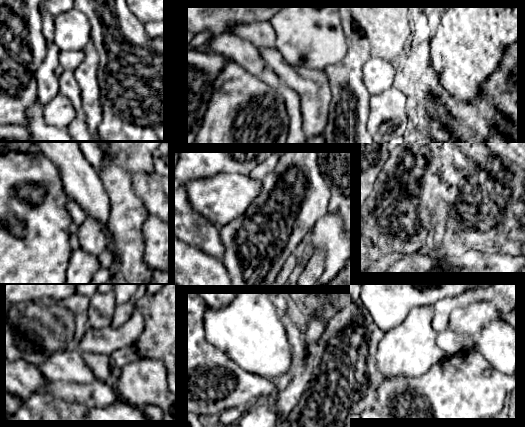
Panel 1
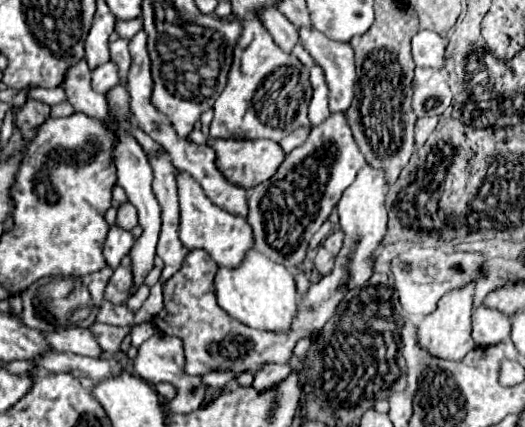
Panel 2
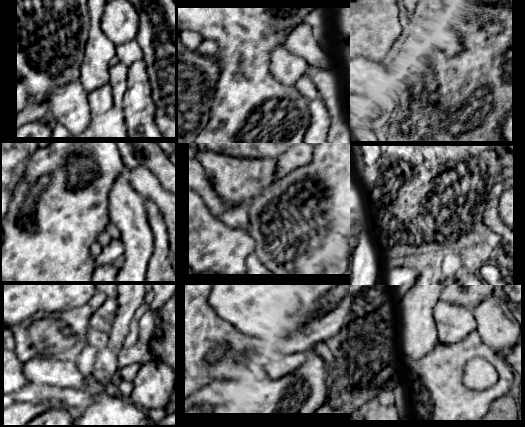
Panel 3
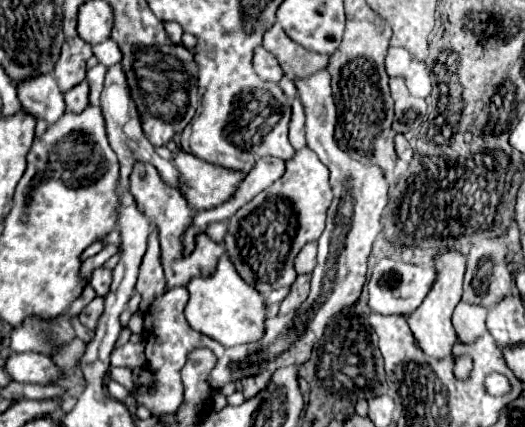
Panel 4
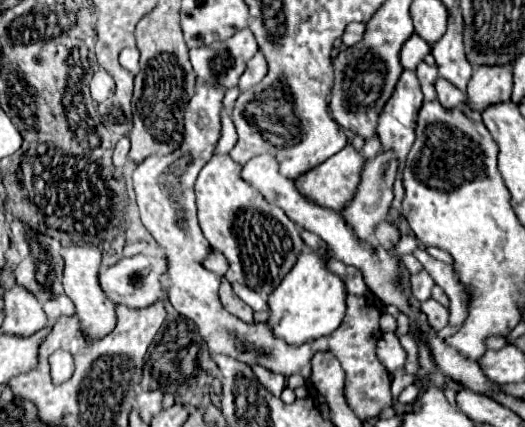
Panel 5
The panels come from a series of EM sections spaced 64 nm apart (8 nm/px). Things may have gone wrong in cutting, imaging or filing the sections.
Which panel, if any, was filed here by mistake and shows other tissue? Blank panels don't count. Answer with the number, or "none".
none

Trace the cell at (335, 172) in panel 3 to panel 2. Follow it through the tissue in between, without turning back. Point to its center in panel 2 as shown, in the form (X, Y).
(284, 211)

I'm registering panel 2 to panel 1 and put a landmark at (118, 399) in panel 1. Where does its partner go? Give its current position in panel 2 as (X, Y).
(136, 376)

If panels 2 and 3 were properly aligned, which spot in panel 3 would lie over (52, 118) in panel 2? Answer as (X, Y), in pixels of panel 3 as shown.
(36, 150)

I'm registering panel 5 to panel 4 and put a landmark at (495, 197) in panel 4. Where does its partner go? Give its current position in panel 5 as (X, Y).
(29, 197)

